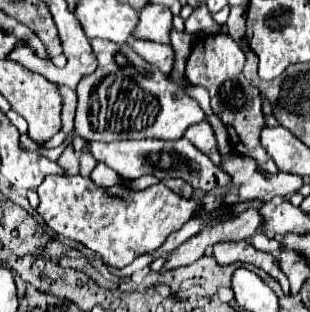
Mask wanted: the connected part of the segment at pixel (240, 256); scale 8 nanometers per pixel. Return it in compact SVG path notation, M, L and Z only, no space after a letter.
M234 241L234 243L216 243L214 245L214 257L220 265L230 265L230 263L248 263L248 265L256 265L260 269L264 269L268 275L272 275L280 285L282 291L288 295L290 287L288 287L288 279L286 275L280 271L278 261L264 251L254 249L250 243L246 241Z

